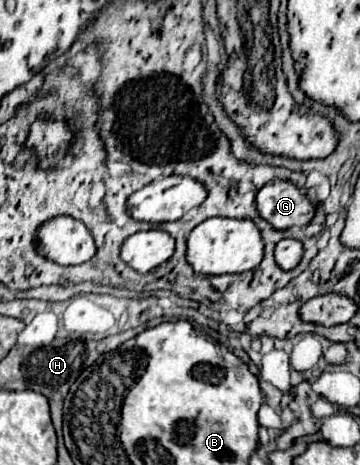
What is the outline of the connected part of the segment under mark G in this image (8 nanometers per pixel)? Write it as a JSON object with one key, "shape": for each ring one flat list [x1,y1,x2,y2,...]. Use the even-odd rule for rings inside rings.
{"shape":[[290,181,264,185,256,195,256,207,262,219,280,231,304,227,314,217,314,207,308,197]]}

